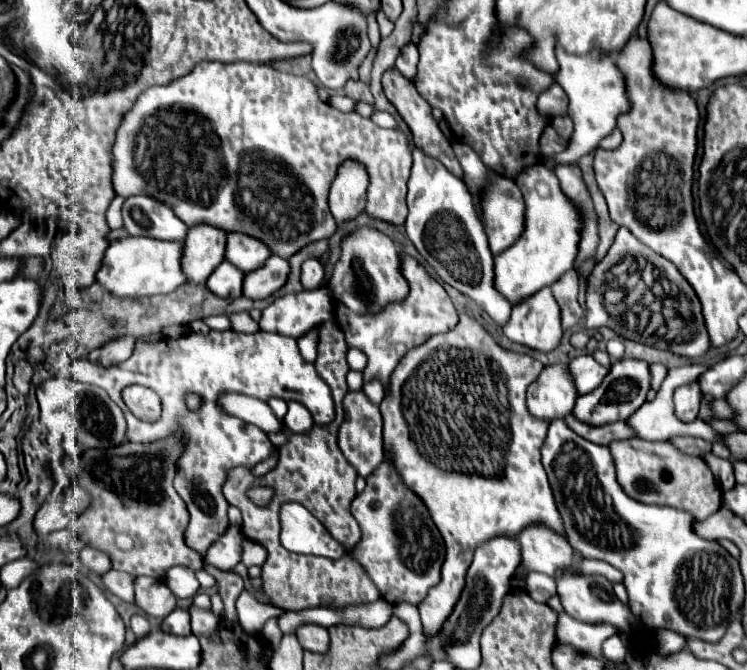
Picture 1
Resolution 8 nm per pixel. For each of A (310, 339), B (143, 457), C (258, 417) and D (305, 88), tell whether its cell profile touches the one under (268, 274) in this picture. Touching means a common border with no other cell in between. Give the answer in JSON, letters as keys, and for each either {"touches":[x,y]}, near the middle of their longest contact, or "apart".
{"A":"apart","B":"apart","C":"apart","D":{"touches":[280,256]}}

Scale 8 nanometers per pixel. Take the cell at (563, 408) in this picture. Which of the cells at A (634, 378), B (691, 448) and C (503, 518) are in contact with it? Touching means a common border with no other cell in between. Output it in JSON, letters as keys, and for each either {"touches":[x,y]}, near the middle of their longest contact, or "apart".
{"A":{"touches":[573,403]},"B":"apart","C":{"touches":[526,400]}}

